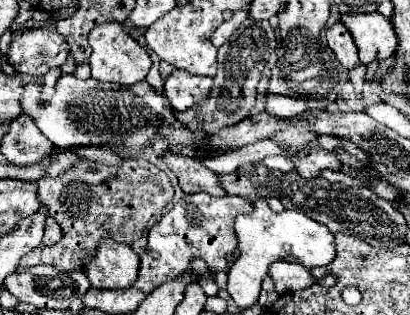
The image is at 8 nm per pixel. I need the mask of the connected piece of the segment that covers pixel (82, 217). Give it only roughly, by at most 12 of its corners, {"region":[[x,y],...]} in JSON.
{"region":[[56,150],[36,184],[62,240],[18,272],[84,270],[100,238],[130,246],[174,196],[146,160]]}

